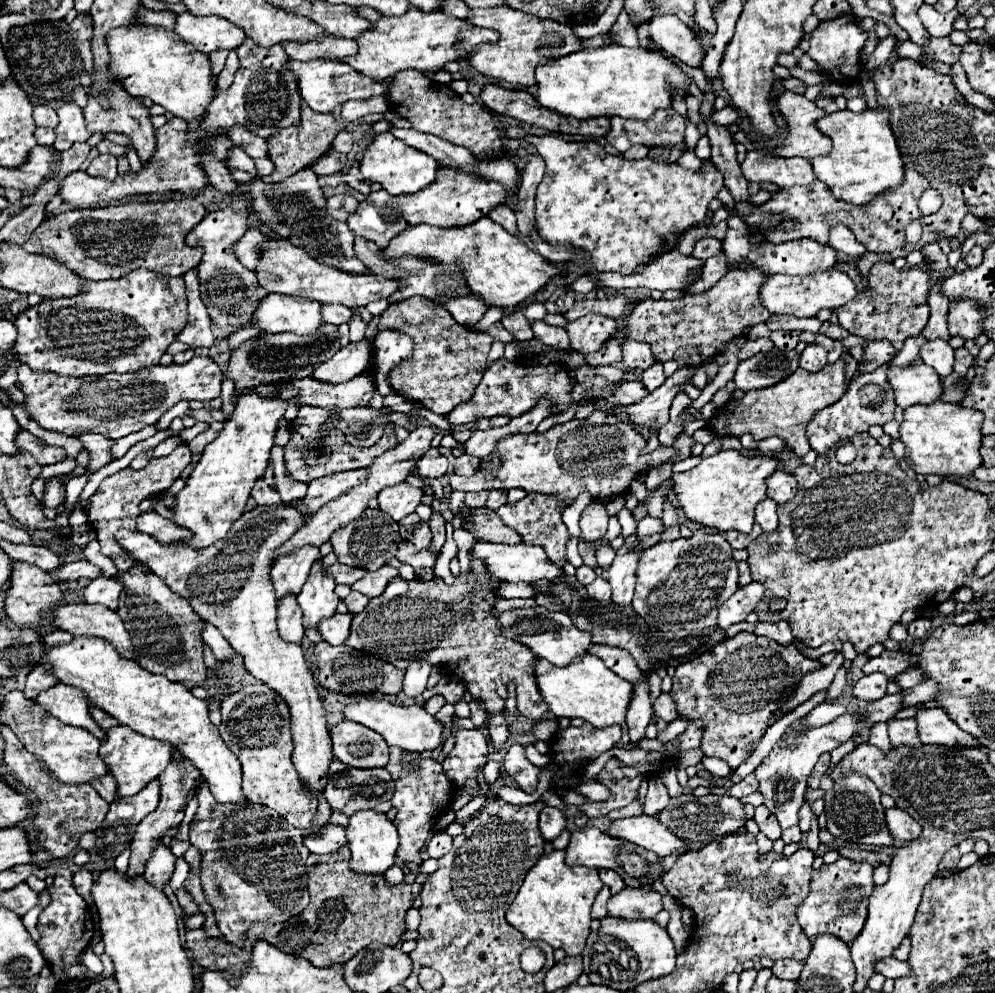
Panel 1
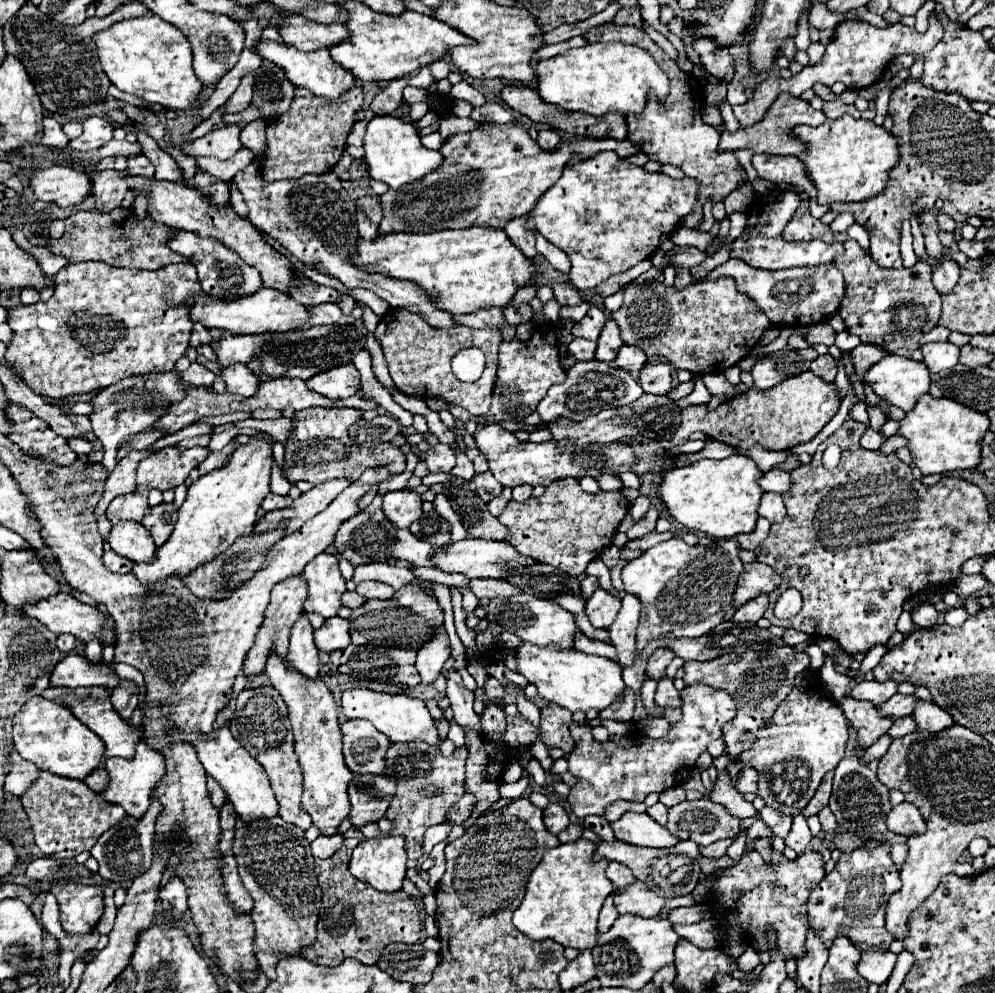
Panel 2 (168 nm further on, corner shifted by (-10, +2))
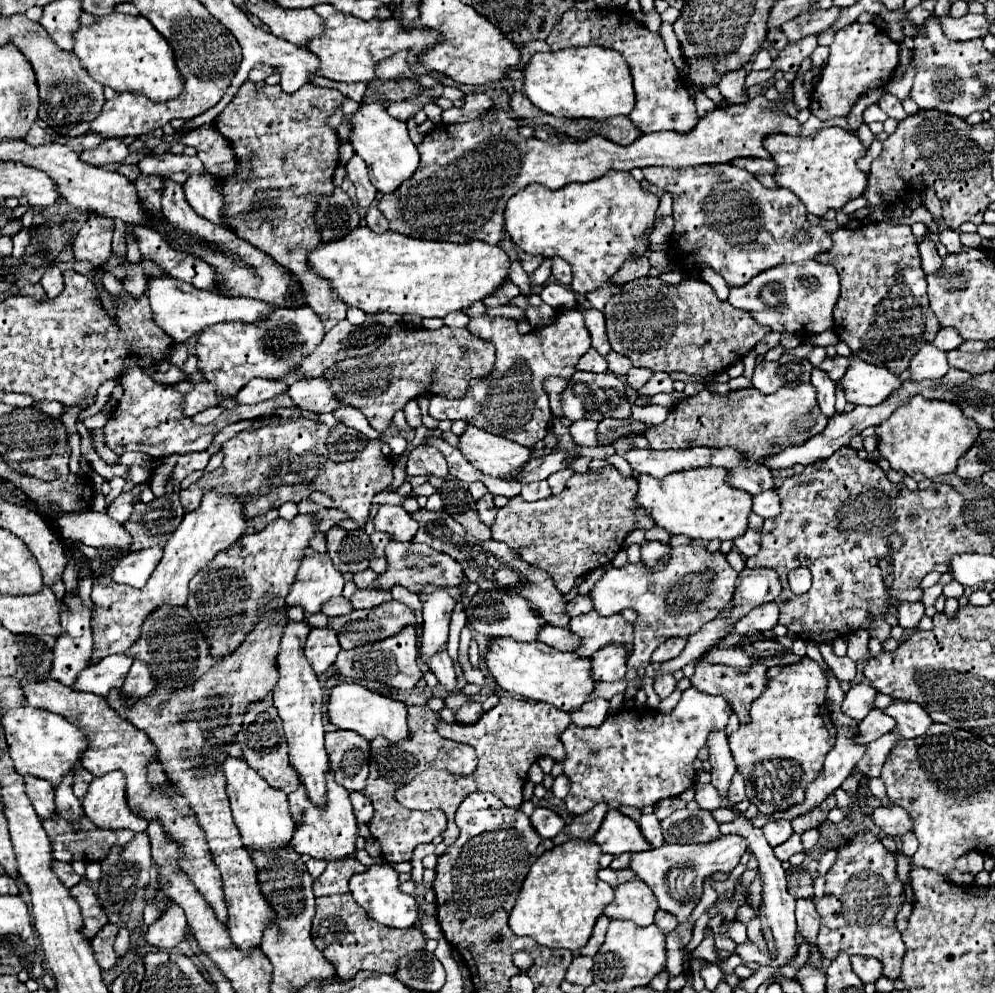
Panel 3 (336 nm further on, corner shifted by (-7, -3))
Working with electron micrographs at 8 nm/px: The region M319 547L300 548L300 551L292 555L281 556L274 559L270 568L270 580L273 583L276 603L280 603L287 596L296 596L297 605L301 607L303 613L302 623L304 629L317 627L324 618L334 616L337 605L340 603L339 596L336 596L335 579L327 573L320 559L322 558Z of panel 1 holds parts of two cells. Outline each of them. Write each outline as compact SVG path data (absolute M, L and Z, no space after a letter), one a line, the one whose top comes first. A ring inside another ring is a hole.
M319 547L300 548L292 555L281 556L274 559L270 568L270 580L273 583L276 603L280 603L287 596L300 594L307 581L314 562L322 558Z
M314 562L300 594L296 596L297 605L303 613L304 629L317 627L324 618L334 616L340 603L336 596L335 579L324 569L322 562Z

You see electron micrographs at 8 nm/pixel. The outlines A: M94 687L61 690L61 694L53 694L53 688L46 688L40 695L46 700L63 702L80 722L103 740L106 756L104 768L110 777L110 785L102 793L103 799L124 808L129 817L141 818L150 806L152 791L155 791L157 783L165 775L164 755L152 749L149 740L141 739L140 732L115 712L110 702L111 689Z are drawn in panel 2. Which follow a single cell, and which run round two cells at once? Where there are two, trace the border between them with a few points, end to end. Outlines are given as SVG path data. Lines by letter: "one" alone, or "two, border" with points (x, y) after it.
A: two, border (140, 738), (135, 744), (132, 757), (110, 756), (106, 758)

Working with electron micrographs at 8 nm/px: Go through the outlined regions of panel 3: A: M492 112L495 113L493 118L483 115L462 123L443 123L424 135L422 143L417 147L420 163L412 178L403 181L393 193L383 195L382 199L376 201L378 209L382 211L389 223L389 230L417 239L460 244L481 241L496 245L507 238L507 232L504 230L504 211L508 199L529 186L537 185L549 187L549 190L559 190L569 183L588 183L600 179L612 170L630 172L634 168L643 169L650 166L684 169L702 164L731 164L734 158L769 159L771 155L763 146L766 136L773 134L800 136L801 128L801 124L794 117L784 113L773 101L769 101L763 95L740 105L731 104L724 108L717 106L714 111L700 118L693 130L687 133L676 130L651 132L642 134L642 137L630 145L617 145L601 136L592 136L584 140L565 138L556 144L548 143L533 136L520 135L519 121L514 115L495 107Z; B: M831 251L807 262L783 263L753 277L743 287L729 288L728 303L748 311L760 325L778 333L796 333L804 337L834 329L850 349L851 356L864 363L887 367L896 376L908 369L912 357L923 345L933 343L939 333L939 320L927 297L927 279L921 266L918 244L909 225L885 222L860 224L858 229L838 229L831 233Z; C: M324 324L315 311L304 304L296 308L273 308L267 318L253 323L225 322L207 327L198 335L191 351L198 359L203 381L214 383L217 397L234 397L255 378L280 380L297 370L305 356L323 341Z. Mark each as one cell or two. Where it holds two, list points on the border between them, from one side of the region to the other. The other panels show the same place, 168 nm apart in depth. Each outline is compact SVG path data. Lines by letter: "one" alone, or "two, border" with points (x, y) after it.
A: one
B: two, border (814, 259), (829, 263), (835, 269), (840, 283), (839, 295), (832, 309), (833, 328)
C: one

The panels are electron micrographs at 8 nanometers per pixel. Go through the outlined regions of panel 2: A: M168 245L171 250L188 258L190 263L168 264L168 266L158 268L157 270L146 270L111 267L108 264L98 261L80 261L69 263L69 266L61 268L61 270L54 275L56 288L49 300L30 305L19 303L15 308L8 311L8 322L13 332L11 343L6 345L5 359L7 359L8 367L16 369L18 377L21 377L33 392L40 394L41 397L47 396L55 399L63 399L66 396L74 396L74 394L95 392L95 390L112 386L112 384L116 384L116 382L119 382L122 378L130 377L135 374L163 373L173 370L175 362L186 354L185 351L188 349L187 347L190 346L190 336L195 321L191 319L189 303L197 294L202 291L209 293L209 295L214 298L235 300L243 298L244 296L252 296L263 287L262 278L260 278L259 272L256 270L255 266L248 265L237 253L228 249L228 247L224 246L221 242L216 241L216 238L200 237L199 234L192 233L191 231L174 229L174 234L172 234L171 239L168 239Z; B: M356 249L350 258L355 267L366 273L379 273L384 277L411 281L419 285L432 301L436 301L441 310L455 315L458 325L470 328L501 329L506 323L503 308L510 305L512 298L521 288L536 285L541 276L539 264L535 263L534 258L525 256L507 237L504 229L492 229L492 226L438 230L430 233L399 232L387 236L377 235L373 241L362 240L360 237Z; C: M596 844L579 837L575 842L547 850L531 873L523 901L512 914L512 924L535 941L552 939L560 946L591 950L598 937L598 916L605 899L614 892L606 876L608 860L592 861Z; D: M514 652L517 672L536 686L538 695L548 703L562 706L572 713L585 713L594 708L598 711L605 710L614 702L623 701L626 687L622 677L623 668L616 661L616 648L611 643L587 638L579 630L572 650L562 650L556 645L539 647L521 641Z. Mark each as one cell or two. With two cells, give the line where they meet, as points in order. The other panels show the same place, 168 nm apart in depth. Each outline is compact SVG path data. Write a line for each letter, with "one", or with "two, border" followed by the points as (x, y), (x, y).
A: two, border (189, 263), (196, 270), (202, 290)
B: two, border (502, 309), (497, 307), (482, 308), (474, 312), (457, 314), (455, 316)
C: one
D: two, border (574, 649), (608, 657), (615, 661)

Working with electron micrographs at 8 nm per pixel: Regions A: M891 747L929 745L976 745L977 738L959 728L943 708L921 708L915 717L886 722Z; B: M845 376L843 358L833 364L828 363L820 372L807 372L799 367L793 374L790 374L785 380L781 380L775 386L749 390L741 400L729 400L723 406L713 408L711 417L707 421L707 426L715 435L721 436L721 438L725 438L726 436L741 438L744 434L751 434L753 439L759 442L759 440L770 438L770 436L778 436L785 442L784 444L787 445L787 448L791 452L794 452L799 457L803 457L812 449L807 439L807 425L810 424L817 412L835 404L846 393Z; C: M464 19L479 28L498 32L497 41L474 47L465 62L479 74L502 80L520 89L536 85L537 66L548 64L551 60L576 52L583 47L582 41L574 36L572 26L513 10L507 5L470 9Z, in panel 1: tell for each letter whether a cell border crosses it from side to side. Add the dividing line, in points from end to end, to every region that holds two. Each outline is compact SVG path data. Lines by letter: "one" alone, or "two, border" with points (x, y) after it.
A: two, border (914, 717), (918, 739), (922, 743)
B: one
C: one

